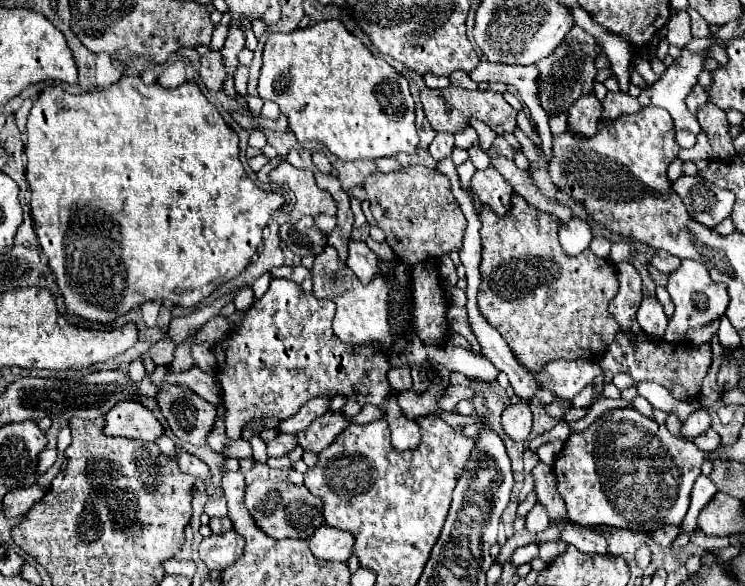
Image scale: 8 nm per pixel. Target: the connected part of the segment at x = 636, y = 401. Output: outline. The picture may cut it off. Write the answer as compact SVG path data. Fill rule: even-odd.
M638 395L632 400L632 407L638 412L642 413L644 416L649 417L651 419L654 418L652 406L642 396Z

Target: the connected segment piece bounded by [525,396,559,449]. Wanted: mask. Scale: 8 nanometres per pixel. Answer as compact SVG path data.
M534 396L531 400L531 409L533 413L533 429L529 439L527 440L527 445L525 445L525 449L528 448L528 445L531 439L536 436L536 434L541 434L545 430L550 430L553 428L559 420L550 417L545 409L545 404L542 403L536 396Z

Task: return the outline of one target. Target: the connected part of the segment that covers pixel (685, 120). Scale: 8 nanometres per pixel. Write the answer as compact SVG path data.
M682 49L680 53L680 59L676 59L668 69L666 69L666 79L658 79L654 85L650 85L650 89L642 91L638 95L638 101L642 107L648 107L648 105L656 105L656 107L664 107L670 115L672 115L672 123L676 130L688 129L692 131L694 135L698 135L702 129L698 123L698 119L688 111L686 107L686 95L692 91L692 87L698 83L698 75L702 73L704 69L704 61L708 59L708 51L700 51L700 53L692 53L690 49Z

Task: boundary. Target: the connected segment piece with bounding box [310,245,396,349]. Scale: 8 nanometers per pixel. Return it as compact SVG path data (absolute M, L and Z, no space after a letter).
M332 245L316 255L312 267L312 295L318 299L330 299L336 303L336 315L332 321L332 331L338 339L346 343L372 343L378 341L384 349L394 345L394 335L388 325L388 283L384 277L376 275L368 285L362 285L356 275L340 261L338 251Z

